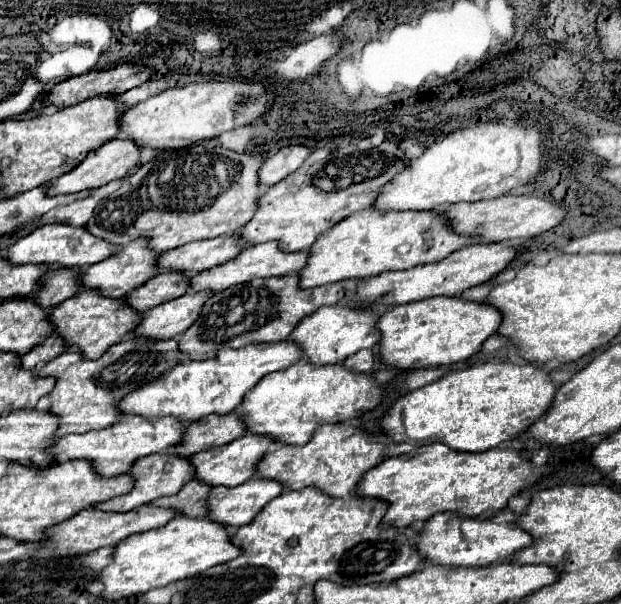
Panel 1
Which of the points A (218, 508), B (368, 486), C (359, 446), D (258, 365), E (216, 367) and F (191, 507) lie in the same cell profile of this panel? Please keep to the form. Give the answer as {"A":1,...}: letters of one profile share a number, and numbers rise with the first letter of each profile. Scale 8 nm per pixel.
{"A":1,"B":2,"C":3,"D":4,"E":4,"F":5}

